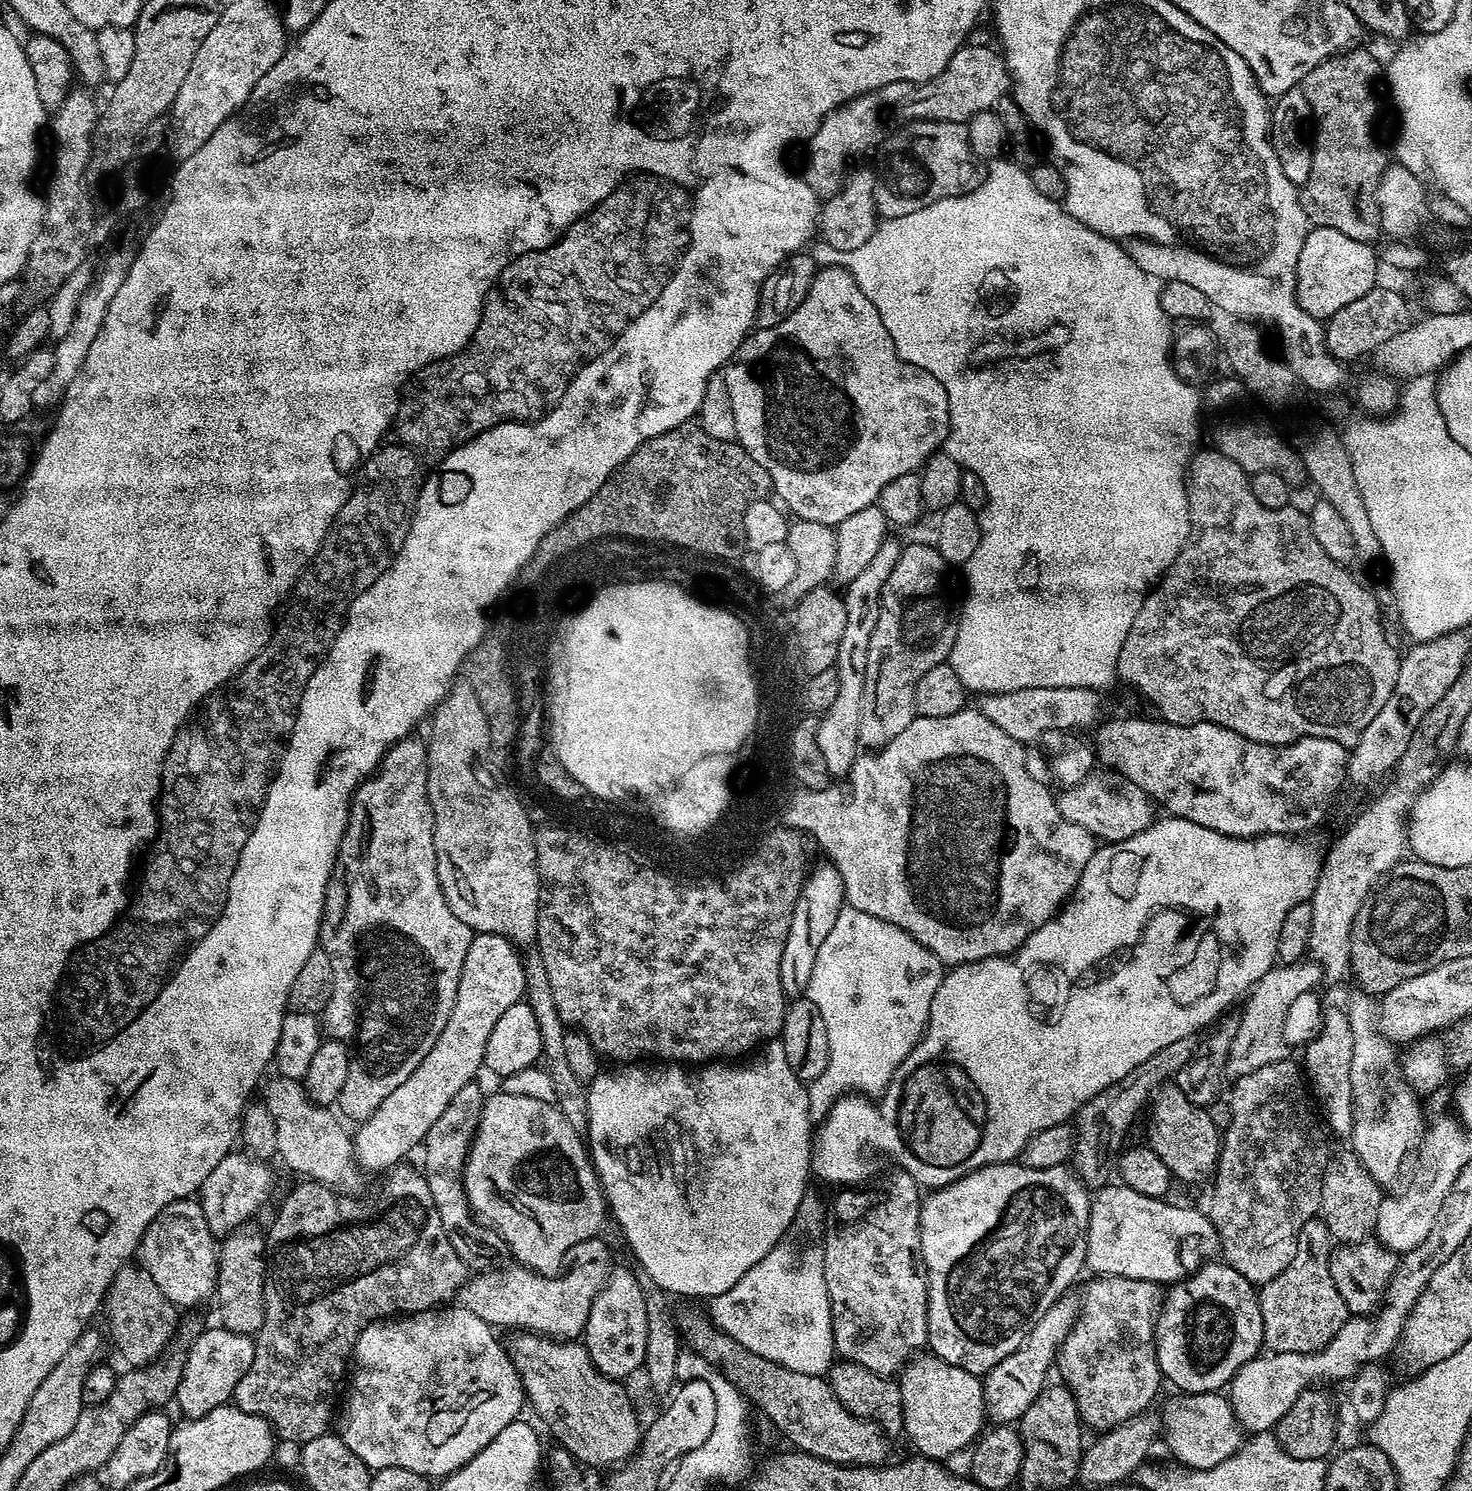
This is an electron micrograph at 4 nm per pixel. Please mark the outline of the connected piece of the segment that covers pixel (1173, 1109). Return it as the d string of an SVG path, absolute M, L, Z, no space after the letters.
M1175 1086L1161 1087L1158 1095L1151 1101L1150 1111L1147 1113L1146 1144L1154 1150L1154 1154L1158 1154L1158 1158L1162 1158L1162 1162L1166 1162L1177 1181L1200 1184L1203 1180L1213 1179L1216 1165L1220 1163L1222 1132L1219 1127L1216 1129L1210 1113L1208 1108L1200 1108L1190 1102L1186 1094L1182 1094L1182 1090Z

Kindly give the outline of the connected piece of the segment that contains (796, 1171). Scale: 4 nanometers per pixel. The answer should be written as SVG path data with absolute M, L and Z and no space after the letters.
M769 1042L769 1043L767 1043L767 1044L765 1044L765 1045L763 1045L763 1047L761 1047L761 1048L760 1048L760 1049L759 1049L759 1052L758 1052L758 1054L756 1054L756 1055L753 1055L753 1056L752 1056L752 1057L751 1057L751 1059L752 1059L752 1058L753 1058L753 1060L752 1060L752 1061L750 1061L750 1062L749 1062L749 1064L740 1064L740 1063L744 1063L744 1062L709 1062L709 1063L707 1063L707 1064L705 1064L705 1065L703 1065L703 1066L700 1066L700 1067L697 1067L697 1068L696 1068L696 1069L695 1069L695 1070L689 1070L689 1069L688 1069L688 1068L687 1068L687 1067L684 1067L684 1066L652 1066L652 1067L656 1067L656 1068L644 1068L644 1067L648 1067L648 1066L641 1066L641 1065L640 1065L640 1064L639 1064L639 1063L636 1063L636 1062L632 1062L632 1063L629 1063L629 1064L628 1064L628 1065L627 1065L627 1066L624 1066L624 1067L621 1067L621 1068L624 1068L624 1069L622 1069L622 1070L621 1070L621 1072L608 1072L608 1070L604 1070L604 1071L601 1071L601 1073L600 1073L600 1075L598 1075L598 1076L595 1076L595 1077L594 1077L594 1079L593 1079L593 1080L591 1080L591 1082L590 1082L590 1083L589 1083L589 1084L588 1084L588 1085L587 1085L587 1095L588 1095L588 1131L587 1131L587 1133L586 1133L586 1147L587 1147L587 1149L588 1149L588 1151L589 1151L589 1153L590 1153L590 1155L591 1155L591 1158L592 1158L592 1166L593 1166L593 1168L595 1168L595 1170L596 1170L596 1176L597 1176L597 1177L598 1177L598 1178L599 1178L599 1180L600 1180L600 1188L601 1188L601 1189L602 1189L602 1190L603 1190L603 1191L604 1191L604 1199L605 1199L605 1201L606 1201L606 1206L607 1206L607 1209L608 1209L608 1210L609 1210L609 1211L610 1211L610 1214L611 1214L611 1217L612 1217L612 1214L613 1214L613 1216L614 1216L614 1217L615 1217L615 1218L616 1218L616 1224L617 1224L617 1226L618 1226L618 1227L620 1227L620 1230L621 1230L621 1232L622 1232L622 1233L623 1233L623 1234L624 1234L624 1240L625 1240L625 1242L626 1242L626 1243L628 1243L628 1248L629 1248L629 1250L630 1250L630 1251L632 1251L632 1254L633 1254L633 1256L634 1256L634 1257L635 1257L635 1258L636 1258L636 1260L637 1260L637 1262L638 1262L638 1263L640 1263L640 1265L638 1265L638 1268L639 1268L639 1271L641 1271L641 1272L644 1272L644 1273L645 1273L645 1274L646 1274L646 1275L648 1275L648 1276L649 1276L649 1278L650 1278L650 1279L652 1279L652 1280L653 1280L653 1281L654 1281L654 1283L657 1283L657 1284L658 1284L658 1286L660 1286L660 1287L661 1287L661 1288L662 1288L662 1290L663 1290L663 1291L664 1291L664 1292L666 1292L666 1293L669 1293L669 1294L675 1294L675 1292L677 1292L677 1294L678 1294L678 1295L680 1295L680 1296L705 1296L705 1298L711 1298L711 1297L713 1297L713 1296L717 1296L717 1295L718 1295L718 1294L726 1294L726 1290L730 1290L730 1286L734 1286L734 1282L738 1282L738 1278L742 1278L742 1274L746 1274L746 1270L750 1270L750 1266L758 1266L758 1262L762 1262L762 1258L766 1258L766 1254L770 1254L770 1250L774 1250L774 1249L775 1249L775 1248L776 1248L776 1245L777 1245L777 1244L779 1244L779 1243L781 1243L781 1241L783 1241L783 1240L784 1240L784 1239L785 1239L785 1237L784 1237L784 1235L786 1235L786 1234L787 1234L787 1232L788 1232L788 1227L790 1227L790 1226L791 1226L791 1224L792 1224L792 1223L794 1223L794 1222L795 1222L795 1220L798 1220L798 1217L799 1217L799 1216L800 1216L800 1204L801 1204L801 1202L803 1202L803 1201L804 1201L804 1198L805 1198L805 1195L806 1195L806 1193L807 1193L807 1192L808 1192L808 1191L809 1191L809 1188L808 1188L808 1176L809 1176L809 1180L810 1180L810 1173L811 1173L811 1172L812 1172L812 1145L813 1145L813 1143L814 1143L814 1121L813 1121L813 1118L812 1118L812 1115L811 1115L811 1114L810 1114L810 1110L809 1110L809 1109L808 1109L808 1090L807 1090L807 1087L806 1087L806 1084L805 1084L805 1081L802 1081L802 1080L799 1080L799 1078L797 1078L797 1076L796 1076L796 1075L795 1075L795 1074L794 1074L794 1070L790 1070L790 1062L786 1062L786 1050L785 1050L785 1049L784 1049L784 1045L783 1045L783 1044L781 1044L781 1043L779 1043L779 1042Z

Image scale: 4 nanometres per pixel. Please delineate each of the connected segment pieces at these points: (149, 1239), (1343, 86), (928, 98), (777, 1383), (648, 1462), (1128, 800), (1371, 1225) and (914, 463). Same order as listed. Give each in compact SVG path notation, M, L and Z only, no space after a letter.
M195 1199L170 1202L150 1222L140 1240L139 1263L158 1282L158 1290L170 1298L180 1310L196 1310L203 1300L211 1301L216 1295L218 1267L218 1240L213 1236L202 1214L202 1206Z
M1364 46L1345 50L1338 56L1323 60L1302 82L1306 102L1310 102L1314 135L1310 178L1302 186L1300 201L1309 225L1339 230L1358 242L1372 244L1381 239L1380 207L1378 206L1378 182L1390 163L1390 152L1380 141L1380 88L1382 92L1382 64L1379 64Z
M965 44L953 54L950 62L946 62L946 70L942 70L942 74L938 74L932 80L927 80L925 84L915 84L912 80L890 82L878 89L877 92L855 96L852 100L841 104L839 108L835 108L833 112L827 112L824 121L826 121L826 126L832 128L830 132L838 138L838 142L840 140L872 140L872 128L876 128L876 115L878 114L878 112L872 112L872 108L900 108L899 119L904 122L925 119L963 124L974 114L993 111L996 103L1004 96L1009 95L1011 87L1012 78L1008 74L1006 62L1003 55L995 47Z
M684 1312L681 1316L679 1313L678 1332L683 1343L691 1351L702 1354L706 1362L720 1369L733 1384L747 1390L751 1403L760 1406L768 1415L769 1422L792 1443L789 1445L793 1449L805 1452L807 1456L822 1458L831 1464L849 1466L880 1466L889 1459L889 1437L872 1420L863 1420L846 1410L846 1406L838 1402L832 1385L825 1377L786 1370L781 1364L746 1350L734 1342L734 1338L720 1331L711 1319L701 1316L696 1312Z
M683 1381L671 1393L671 1398L668 1409L649 1428L647 1425L642 1432L638 1460L641 1460L652 1472L660 1472L664 1467L667 1469L669 1466L675 1465L676 1461L690 1450L698 1450L698 1446L702 1446L702 1442L706 1442L706 1438L710 1438L710 1430L714 1430L714 1394L710 1391L710 1386L706 1386L706 1382Z
M1092 774L1087 780L1078 782L1078 786L1063 789L1056 796L1056 805L1066 822L1082 826L1097 841L1115 842L1134 838L1134 834L1142 834L1142 830L1152 825L1154 801L1138 786L1125 783L1123 787L1111 788L1106 781Z
M1345 1150L1341 1156L1333 1155L1324 1167L1318 1216L1327 1226L1328 1235L1333 1241L1340 1244L1357 1244L1375 1233L1378 1208L1384 1196L1382 1186L1370 1175L1366 1166L1362 1166L1355 1154Z
M839 266L821 267L806 298L802 298L800 305L784 316L782 322L778 322L778 326L756 328L749 332L740 343L736 355L723 369L722 375L726 394L730 394L730 406L734 406L734 422L738 426L736 440L750 454L750 458L754 458L754 462L758 462L758 466L762 466L762 470L770 474L775 495L780 495L788 503L787 511L793 517L802 520L837 526L850 514L875 505L886 482L894 482L894 478L902 478L902 474L919 473L926 461L935 452L941 451L944 441L948 438L950 414L942 382L938 382L934 374L906 362L898 355L890 333L887 332L886 326L882 326L878 310L874 310L874 302L870 302L870 298L862 294L858 282L854 282L852 275Z

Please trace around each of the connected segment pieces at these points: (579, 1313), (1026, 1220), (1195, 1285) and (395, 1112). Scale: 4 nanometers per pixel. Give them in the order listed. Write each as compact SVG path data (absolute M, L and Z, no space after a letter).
M592 1236L572 1248L570 1263L555 1276L543 1276L515 1262L469 1275L460 1287L458 1304L470 1310L481 1325L537 1332L539 1336L568 1342L583 1333L586 1318L590 1318L590 1306L613 1267L607 1242L600 1236Z
M1019 1162L991 1164L968 1172L944 1188L929 1191L923 1197L920 1209L920 1237L922 1238L922 1258L928 1275L928 1348L931 1355L950 1362L950 1366L958 1366L982 1378L991 1368L998 1366L998 1362L1002 1362L1006 1354L1014 1354L1014 1350L1018 1350L1026 1334L1034 1330L1034 1326L1046 1314L1046 1310L1050 1310L1050 1306L1054 1306L1054 1302L1058 1302L1058 1298L1071 1289L1068 1287L1079 1278L1080 1271L1082 1273L1085 1271L1084 1259L1091 1213L1092 1201L1089 1189L1068 1166L1034 1170Z
M1205 1262L1198 1271L1186 1276L1182 1280L1176 1281L1167 1289L1166 1295L1163 1297L1160 1311L1156 1317L1156 1353L1158 1354L1158 1364L1160 1373L1165 1381L1168 1380L1174 1387L1180 1388L1184 1394L1199 1394L1201 1392L1220 1392L1227 1389L1232 1383L1232 1379L1236 1377L1236 1372L1246 1362L1250 1362L1256 1356L1261 1355L1262 1349L1265 1347L1264 1327L1262 1326L1262 1310L1260 1309L1260 1298L1257 1289L1249 1280L1242 1278L1242 1274L1238 1274L1238 1270L1234 1270L1227 1262Z
M482 933L473 935L470 942L470 950L466 954L466 962L462 962L462 978L458 978L458 998L454 998L454 1010L450 1010L450 1018L446 1018L446 1026L442 1026L442 1034L438 1034L438 1042L418 1062L418 1070L393 1090L386 1097L386 1102L374 1110L374 1114L368 1120L359 1125L354 1132L352 1148L356 1152L356 1162L365 1173L391 1170L405 1159L404 1156L411 1148L419 1149L424 1143L426 1134L438 1118L442 1118L442 1110L454 1102L454 1094L462 1090L462 1086L473 1083L476 1075L484 1068L484 1055L486 1054L486 1042L494 1030L498 1018L510 1010L510 1006L521 1003L525 999L526 974L524 973L524 960L522 952L517 945L507 937L496 933Z

